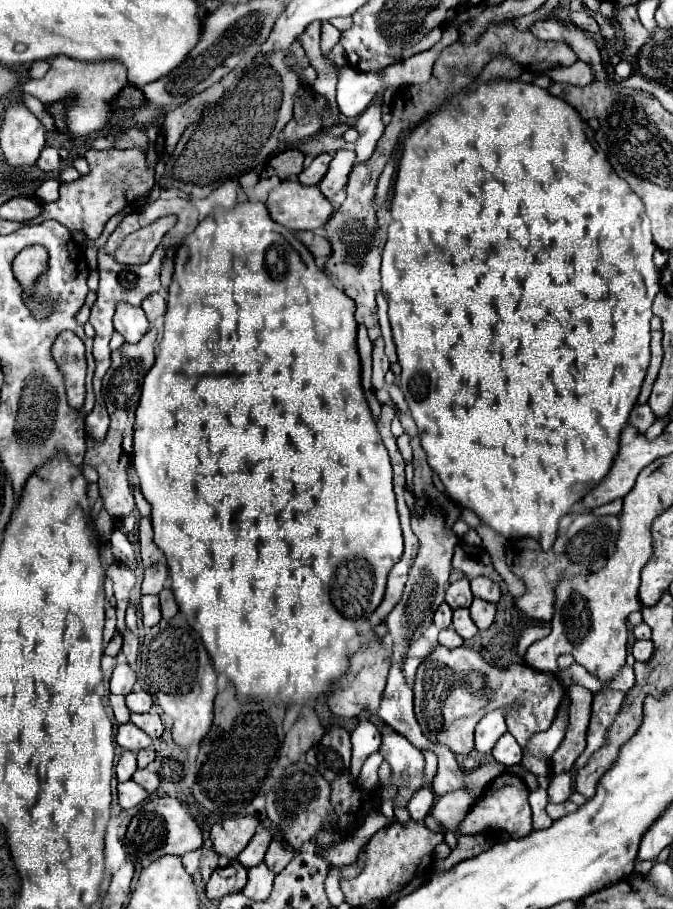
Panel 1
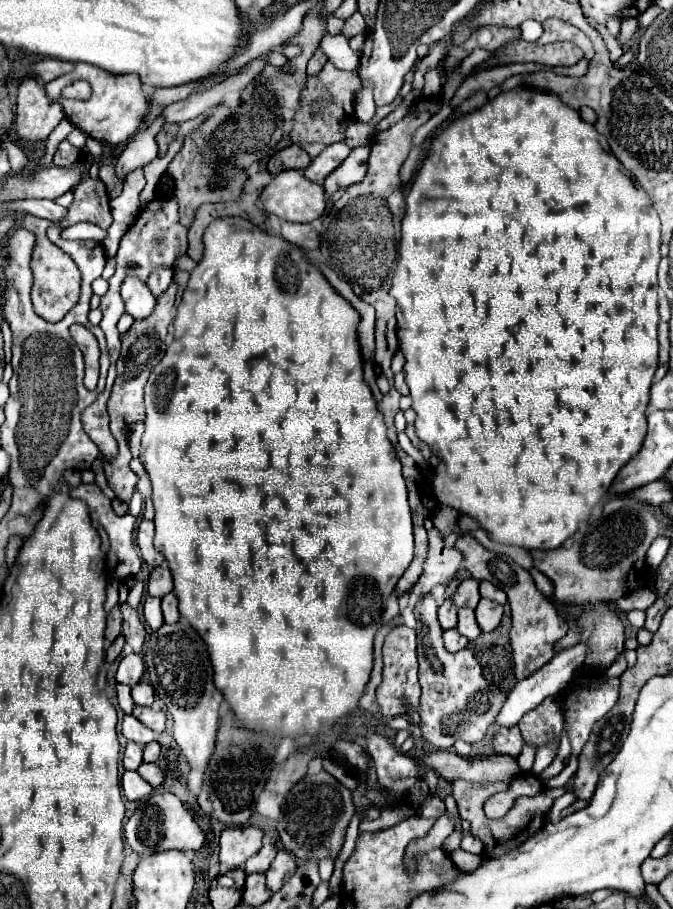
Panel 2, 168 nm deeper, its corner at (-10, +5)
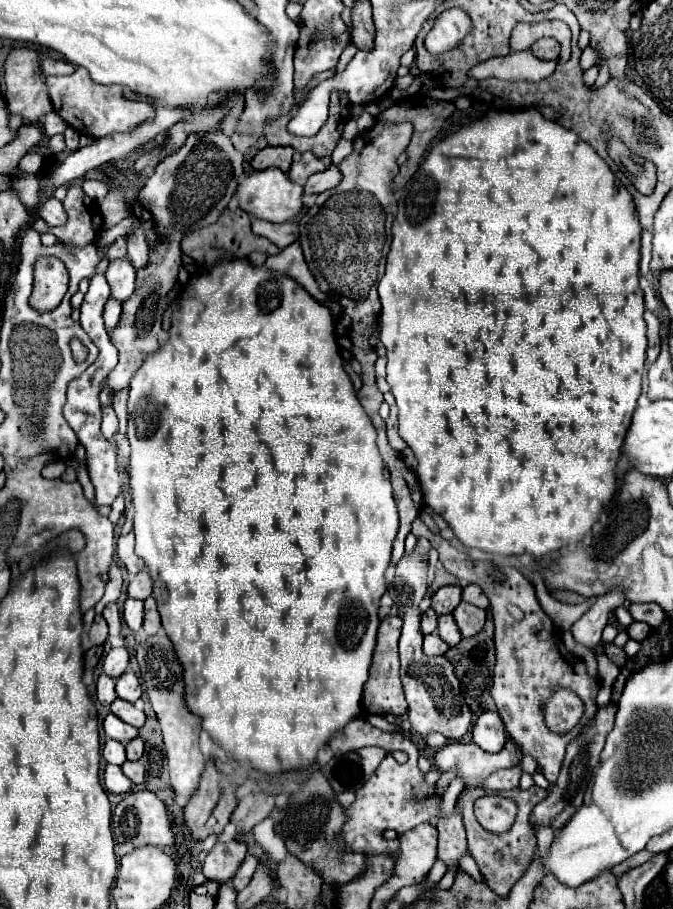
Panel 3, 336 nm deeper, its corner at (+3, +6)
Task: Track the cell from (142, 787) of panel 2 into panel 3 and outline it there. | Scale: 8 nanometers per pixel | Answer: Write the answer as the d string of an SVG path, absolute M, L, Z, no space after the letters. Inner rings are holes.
M107 765L105 767L105 775L103 775L103 781L105 781L105 789L115 793L115 795L123 795L123 793L129 793L131 791L131 781L123 775L121 767L117 765Z

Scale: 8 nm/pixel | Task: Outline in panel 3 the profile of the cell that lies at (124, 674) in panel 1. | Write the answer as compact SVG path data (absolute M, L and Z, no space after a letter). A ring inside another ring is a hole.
M125 647L111 649L111 651L107 653L107 657L103 659L103 669L105 669L105 673L107 673L109 677L113 677L113 679L121 677L121 675L125 673L127 665L129 665L129 653L127 653Z

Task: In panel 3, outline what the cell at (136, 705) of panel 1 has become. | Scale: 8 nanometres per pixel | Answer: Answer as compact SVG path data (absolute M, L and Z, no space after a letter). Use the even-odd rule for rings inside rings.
M127 671L119 679L115 679L115 691L117 691L119 699L127 699L129 703L135 703L143 693L141 685L139 685L139 679L131 671Z

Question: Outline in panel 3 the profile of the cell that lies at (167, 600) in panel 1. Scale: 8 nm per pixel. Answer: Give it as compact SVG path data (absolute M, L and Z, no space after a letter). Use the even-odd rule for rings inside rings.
M153 597L145 599L145 621L143 621L143 629L147 635L155 635L157 629L161 627L161 617L157 611L157 601Z

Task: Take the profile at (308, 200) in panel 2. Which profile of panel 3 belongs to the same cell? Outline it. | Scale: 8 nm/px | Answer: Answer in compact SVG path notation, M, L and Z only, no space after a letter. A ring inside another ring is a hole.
M265 169L265 171L257 171L245 177L237 187L237 195L239 195L239 207L243 211L247 211L249 215L255 215L257 219L265 219L271 223L285 223L293 219L303 207L301 203L303 187L293 183L287 177L287 173L283 173L281 169Z

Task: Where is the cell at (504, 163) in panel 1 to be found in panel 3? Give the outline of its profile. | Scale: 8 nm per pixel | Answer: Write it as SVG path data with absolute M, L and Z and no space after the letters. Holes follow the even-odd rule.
M535 107L531 109L513 109L513 111L489 111L485 117L471 121L469 125L463 125L459 131L451 133L449 137L441 139L439 143L435 143L425 161L419 165L415 177L405 185L403 195L399 197L399 213L393 221L393 243L391 243L391 251L387 255L387 265L385 265L385 275L379 281L379 297L381 297L381 317L379 317L379 325L381 325L381 343L387 347L387 383L391 385L391 393L397 399L397 407L399 407L399 435L407 441L407 445L413 449L419 465L415 470L416 478L421 487L421 491L425 493L423 499L425 503L439 513L449 527L455 531L455 535L459 537L459 541L465 547L477 547L481 551L489 551L489 553L501 553L501 555L535 555L535 557L543 557L549 551L559 549L565 543L577 541L579 537L587 535L589 529L592 528L599 511L611 501L613 493L615 493L615 465L621 453L621 445L625 439L625 433L631 425L631 417L637 405L637 399L641 395L641 375L643 375L643 365L645 365L645 349L647 349L647 339L645 339L645 321L643 321L643 311L645 311L645 303L643 303L643 291L639 287L639 263L641 263L641 225L635 213L635 205L633 205L633 197L631 193L615 179L611 167L595 153L595 149L591 149L591 145L587 145L583 139L575 137L575 133L571 133L569 129L563 129L563 125L559 125L553 119L545 119Z

